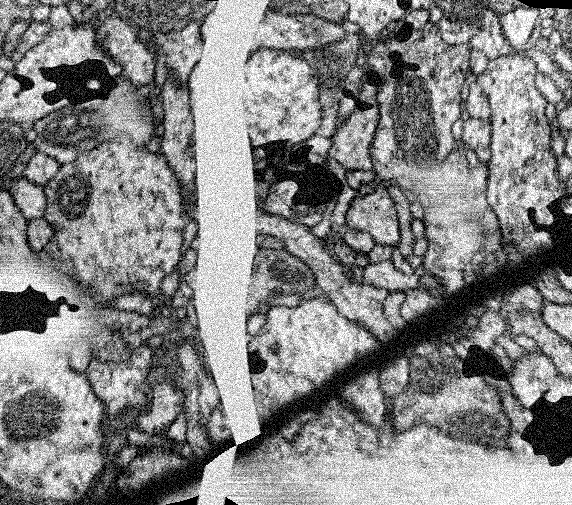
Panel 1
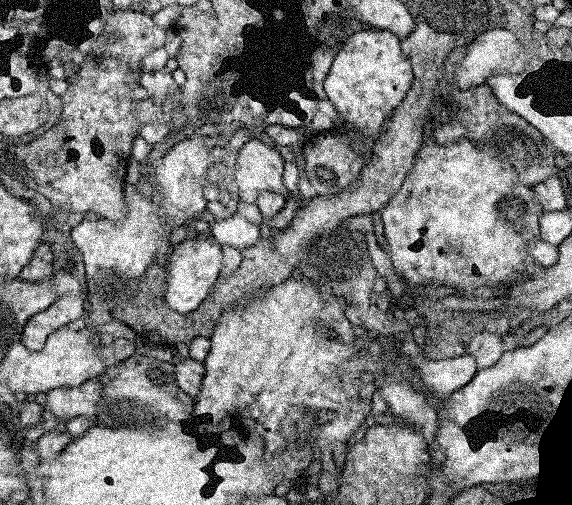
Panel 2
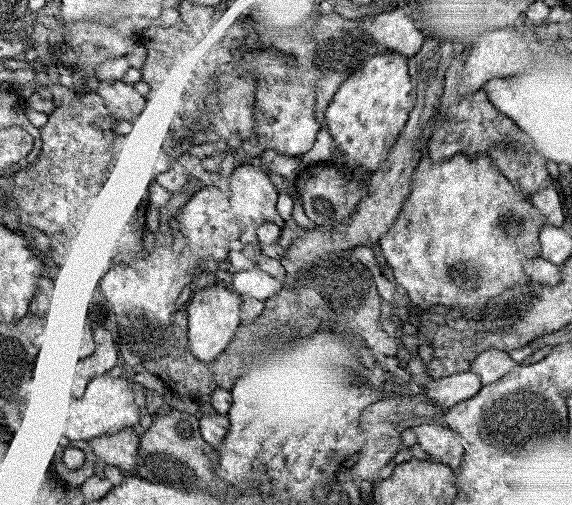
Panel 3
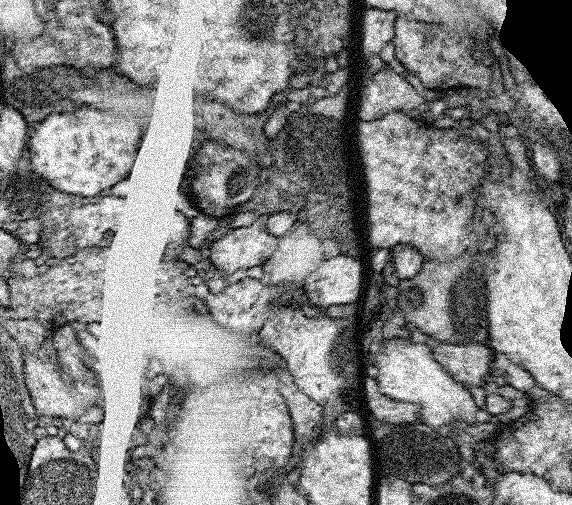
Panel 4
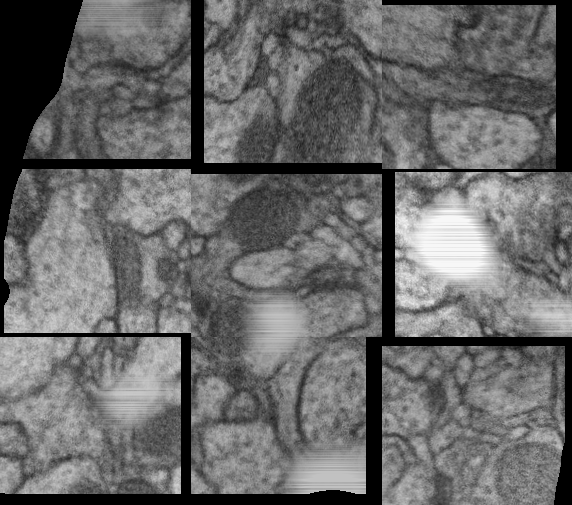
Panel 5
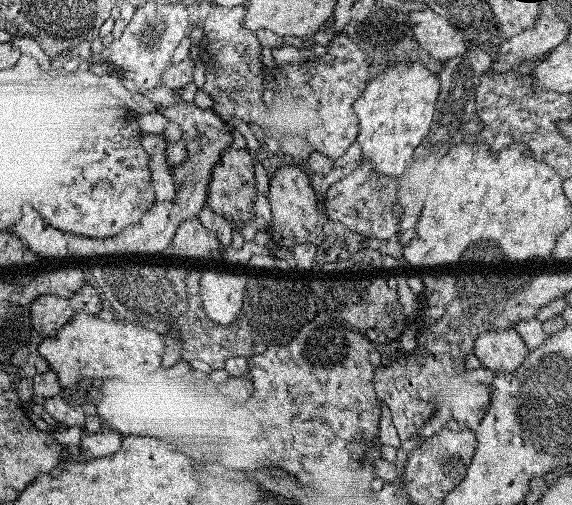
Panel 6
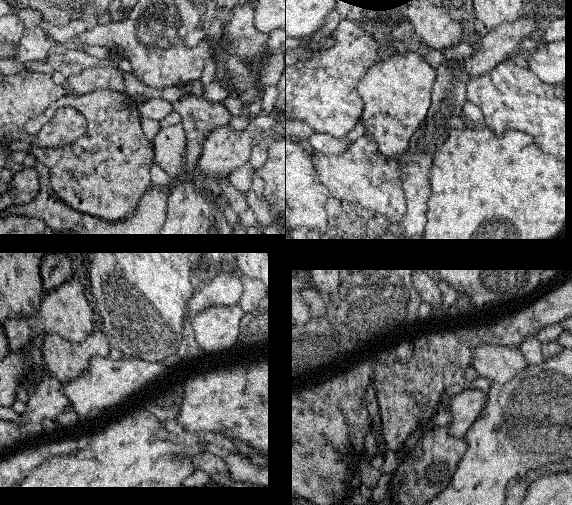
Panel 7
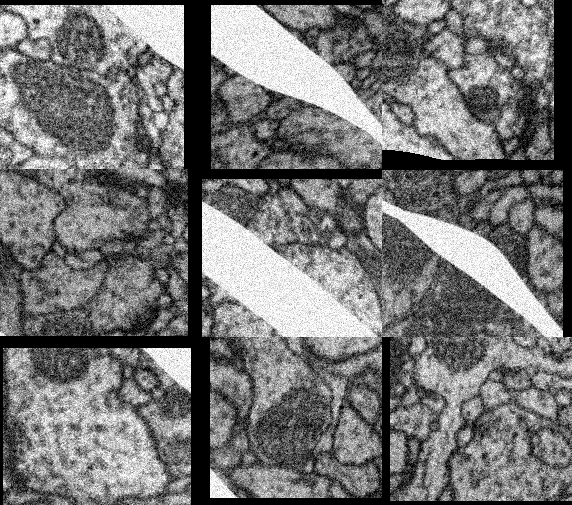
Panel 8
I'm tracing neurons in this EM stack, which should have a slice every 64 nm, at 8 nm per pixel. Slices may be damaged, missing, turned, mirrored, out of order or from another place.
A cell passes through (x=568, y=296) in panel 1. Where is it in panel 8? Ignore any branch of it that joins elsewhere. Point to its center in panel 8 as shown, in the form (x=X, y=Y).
(x=365, y=402)

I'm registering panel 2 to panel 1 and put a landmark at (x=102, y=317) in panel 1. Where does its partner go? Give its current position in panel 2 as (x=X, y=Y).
(x=473, y=318)

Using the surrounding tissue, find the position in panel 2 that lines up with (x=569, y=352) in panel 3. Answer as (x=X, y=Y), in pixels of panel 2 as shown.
(x=561, y=336)

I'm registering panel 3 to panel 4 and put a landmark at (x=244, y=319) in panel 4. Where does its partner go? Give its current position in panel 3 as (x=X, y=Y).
(x=200, y=217)

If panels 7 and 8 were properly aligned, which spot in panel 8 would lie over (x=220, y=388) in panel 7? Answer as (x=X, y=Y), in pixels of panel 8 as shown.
(x=114, y=437)

